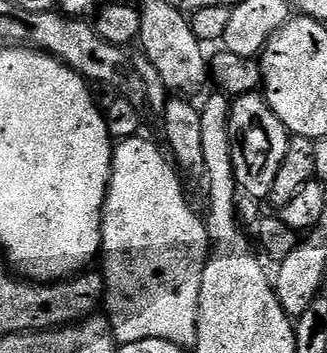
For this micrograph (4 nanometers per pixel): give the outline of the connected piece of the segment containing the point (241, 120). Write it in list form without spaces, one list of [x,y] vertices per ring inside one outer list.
[[[257,91],[244,93],[231,103],[230,145],[234,181],[245,195],[247,192],[252,199],[262,201],[269,197],[272,182],[276,182],[276,174],[280,171],[280,162],[284,162],[284,154],[288,154],[291,135],[284,122],[280,122],[280,118],[272,110],[265,95]]]

